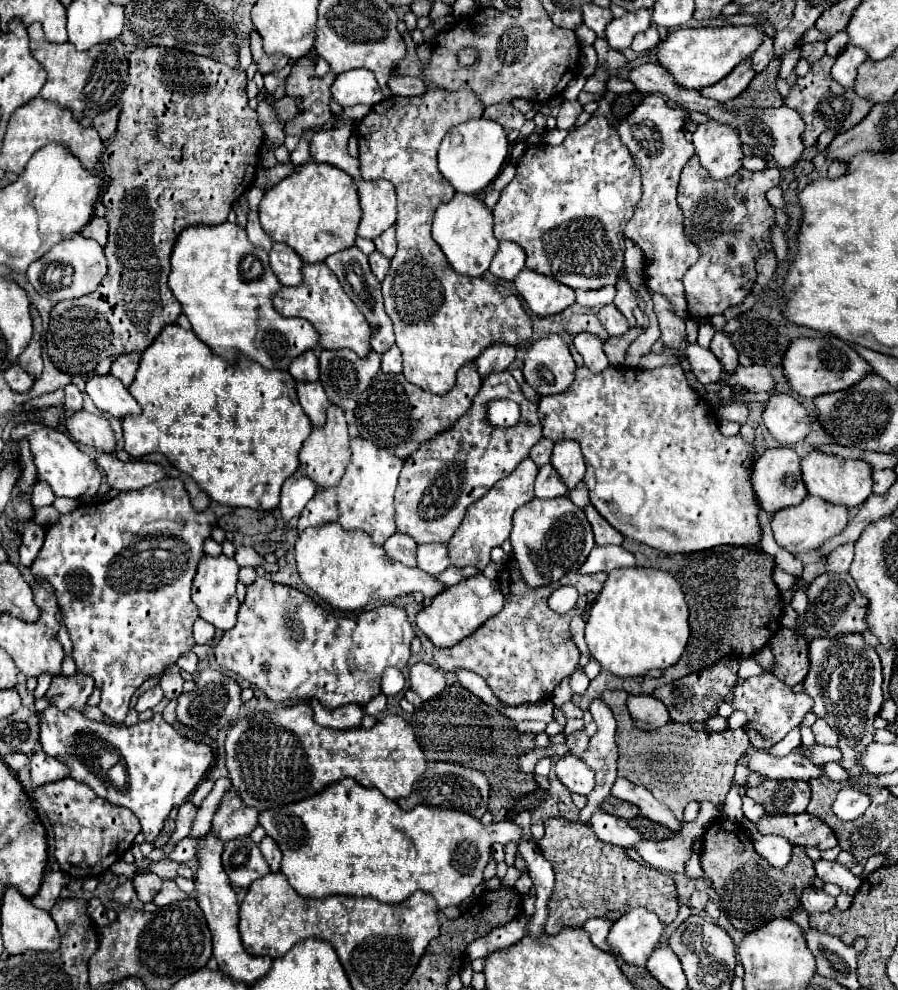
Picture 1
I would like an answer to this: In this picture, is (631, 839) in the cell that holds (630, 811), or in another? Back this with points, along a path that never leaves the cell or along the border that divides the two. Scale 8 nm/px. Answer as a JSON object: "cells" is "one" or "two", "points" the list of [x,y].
{"cells":"two","points":[[600,808],[609,815],[614,815],[615,817],[619,817],[619,819],[624,819],[629,822]]}

